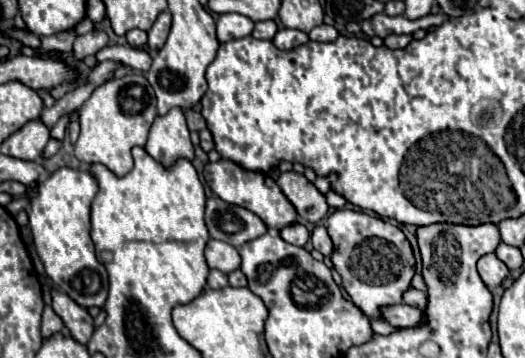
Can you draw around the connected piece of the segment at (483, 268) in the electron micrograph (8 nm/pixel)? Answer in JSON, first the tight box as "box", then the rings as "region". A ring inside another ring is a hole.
{"box":[478,254,508,290],"region":[[[486,254],[478,262],[478,274],[480,274],[482,282],[492,290],[504,282],[504,278],[508,276],[508,268],[494,254]]]}

